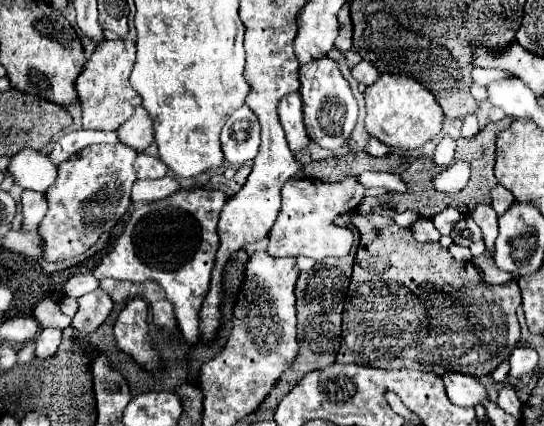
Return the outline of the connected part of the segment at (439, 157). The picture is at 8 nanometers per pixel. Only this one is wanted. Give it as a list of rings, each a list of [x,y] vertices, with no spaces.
[[[444,137],[444,139],[438,143],[432,161],[434,161],[436,165],[440,165],[440,167],[450,165],[452,159],[454,159],[454,147],[456,147],[456,143],[454,143],[450,137]]]

